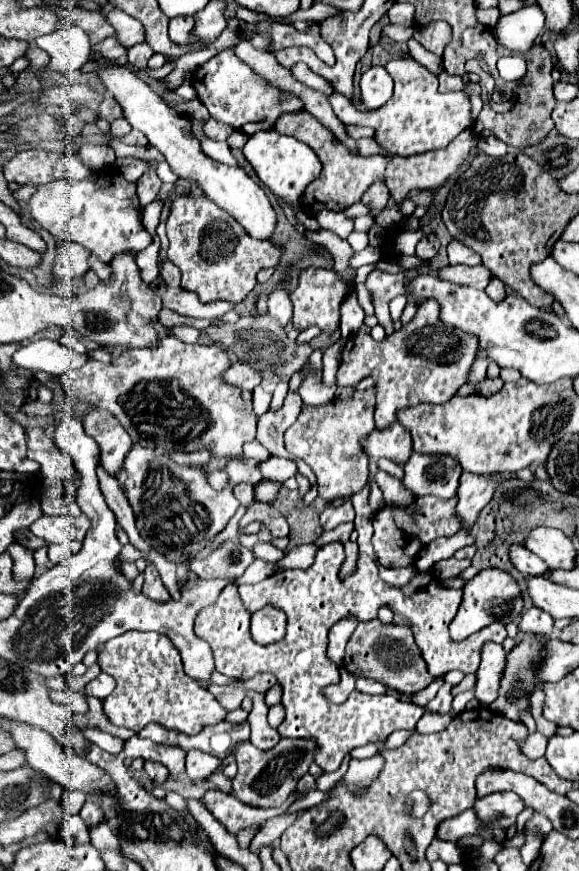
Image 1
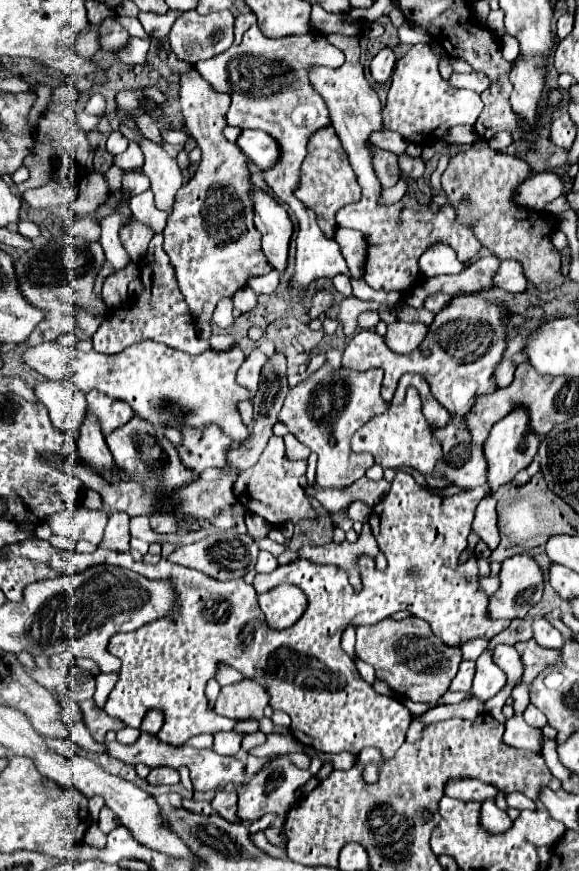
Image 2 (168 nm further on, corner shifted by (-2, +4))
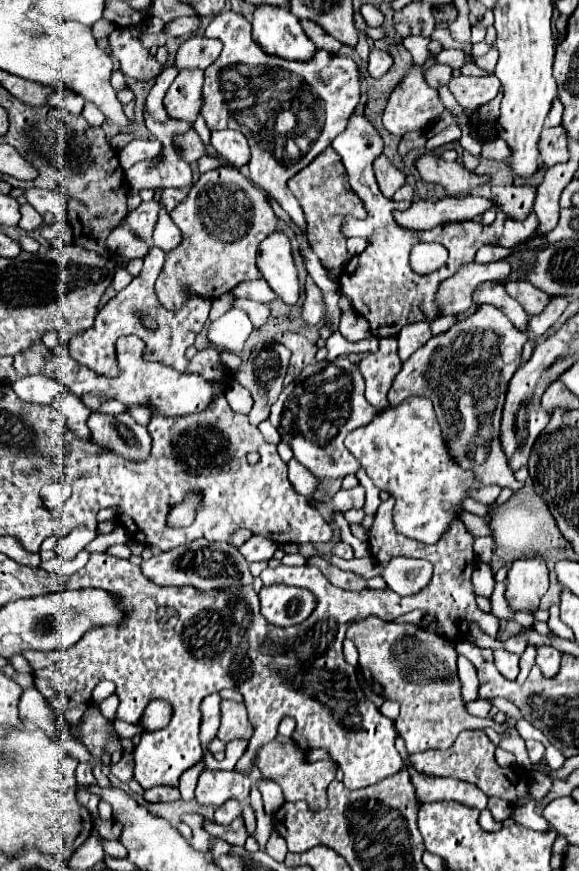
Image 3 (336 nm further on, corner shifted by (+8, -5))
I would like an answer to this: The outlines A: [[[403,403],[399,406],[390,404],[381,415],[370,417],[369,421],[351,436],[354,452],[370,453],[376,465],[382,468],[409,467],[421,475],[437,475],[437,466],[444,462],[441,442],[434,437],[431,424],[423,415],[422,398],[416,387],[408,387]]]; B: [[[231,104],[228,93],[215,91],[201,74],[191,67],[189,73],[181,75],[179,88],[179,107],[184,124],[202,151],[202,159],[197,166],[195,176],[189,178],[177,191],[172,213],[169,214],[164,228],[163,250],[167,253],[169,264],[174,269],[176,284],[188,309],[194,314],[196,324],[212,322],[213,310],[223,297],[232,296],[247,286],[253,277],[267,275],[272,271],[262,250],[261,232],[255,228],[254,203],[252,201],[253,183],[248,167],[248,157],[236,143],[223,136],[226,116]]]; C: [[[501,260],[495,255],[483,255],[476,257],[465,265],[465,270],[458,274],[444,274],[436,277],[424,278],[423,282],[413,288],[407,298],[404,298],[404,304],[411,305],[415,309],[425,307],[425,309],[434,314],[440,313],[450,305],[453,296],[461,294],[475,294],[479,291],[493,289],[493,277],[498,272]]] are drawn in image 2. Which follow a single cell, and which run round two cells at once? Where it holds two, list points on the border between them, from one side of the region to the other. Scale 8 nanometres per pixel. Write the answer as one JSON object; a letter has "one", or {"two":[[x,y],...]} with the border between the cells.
{"A":"one","B":"one","C":{"two":[[452,296],[440,289],[432,293],[424,301],[424,306]]}}

